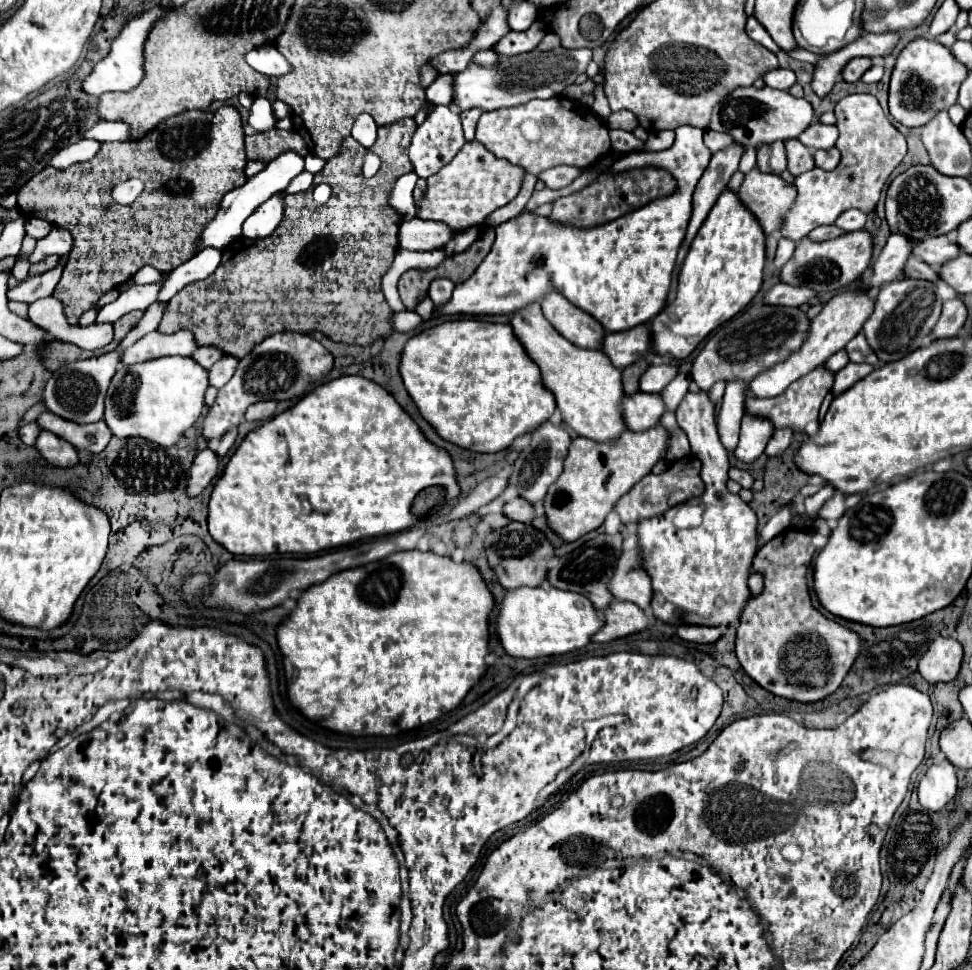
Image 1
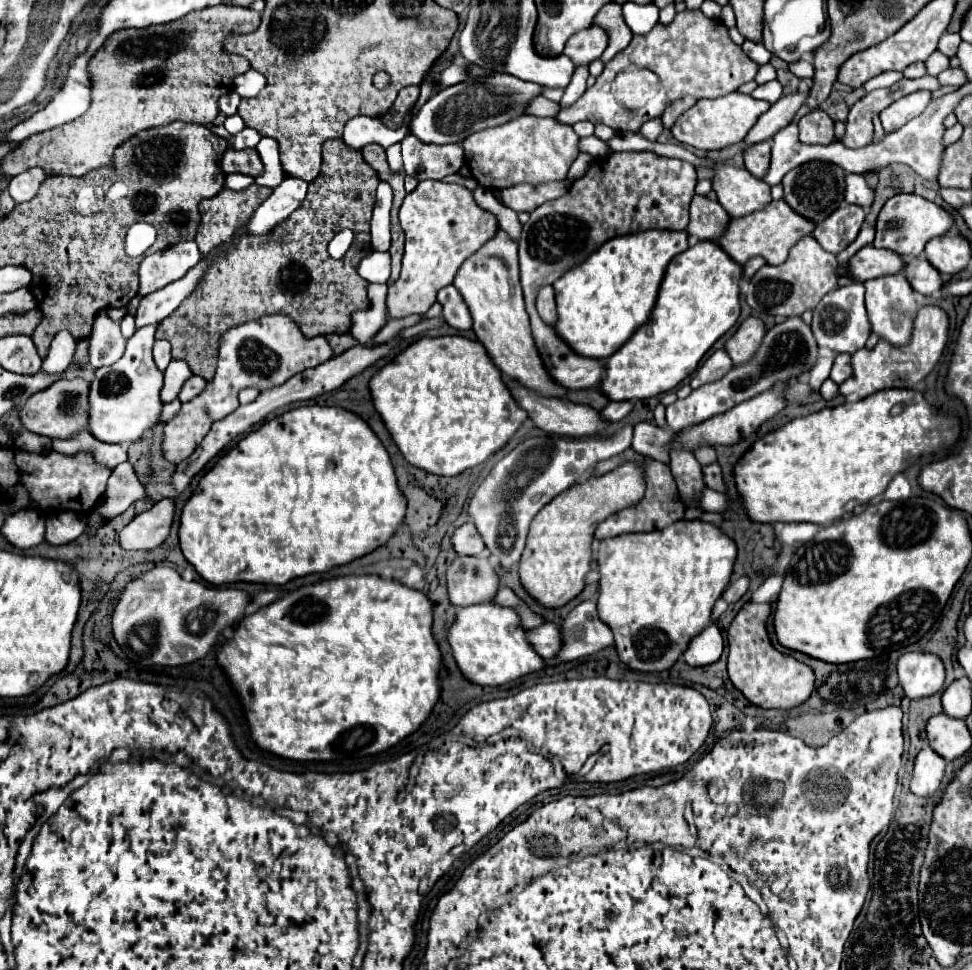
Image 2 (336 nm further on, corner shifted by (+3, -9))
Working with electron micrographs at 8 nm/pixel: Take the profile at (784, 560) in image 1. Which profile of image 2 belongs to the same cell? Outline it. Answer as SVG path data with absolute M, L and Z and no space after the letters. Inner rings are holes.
M746 603L728 629L728 675L742 695L762 709L792 709L804 703L814 691L814 673L808 665L794 657L778 653L766 635L766 619L770 615L768 603Z

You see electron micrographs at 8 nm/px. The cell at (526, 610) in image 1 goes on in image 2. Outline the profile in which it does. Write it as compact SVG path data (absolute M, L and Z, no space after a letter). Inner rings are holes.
M478 603L472 607L458 609L446 639L452 647L454 661L462 671L464 679L482 687L504 685L544 667L542 657L526 641L526 631L520 627L520 617L508 607L498 607L494 603Z

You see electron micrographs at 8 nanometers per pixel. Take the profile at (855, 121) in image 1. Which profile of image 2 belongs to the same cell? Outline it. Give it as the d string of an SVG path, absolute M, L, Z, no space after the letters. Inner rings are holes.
M784 199L770 201L768 207L754 211L752 215L744 215L744 219L730 219L726 231L718 239L718 245L740 265L744 265L750 257L764 257L768 265L780 265L786 261L792 243L796 243L802 235L812 233L812 223L798 213L794 213Z

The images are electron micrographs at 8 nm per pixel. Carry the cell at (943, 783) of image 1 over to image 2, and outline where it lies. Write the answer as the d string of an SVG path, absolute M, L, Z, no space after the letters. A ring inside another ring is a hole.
M924 747L914 761L914 773L910 779L910 791L920 797L930 797L942 783L944 759L930 747Z

